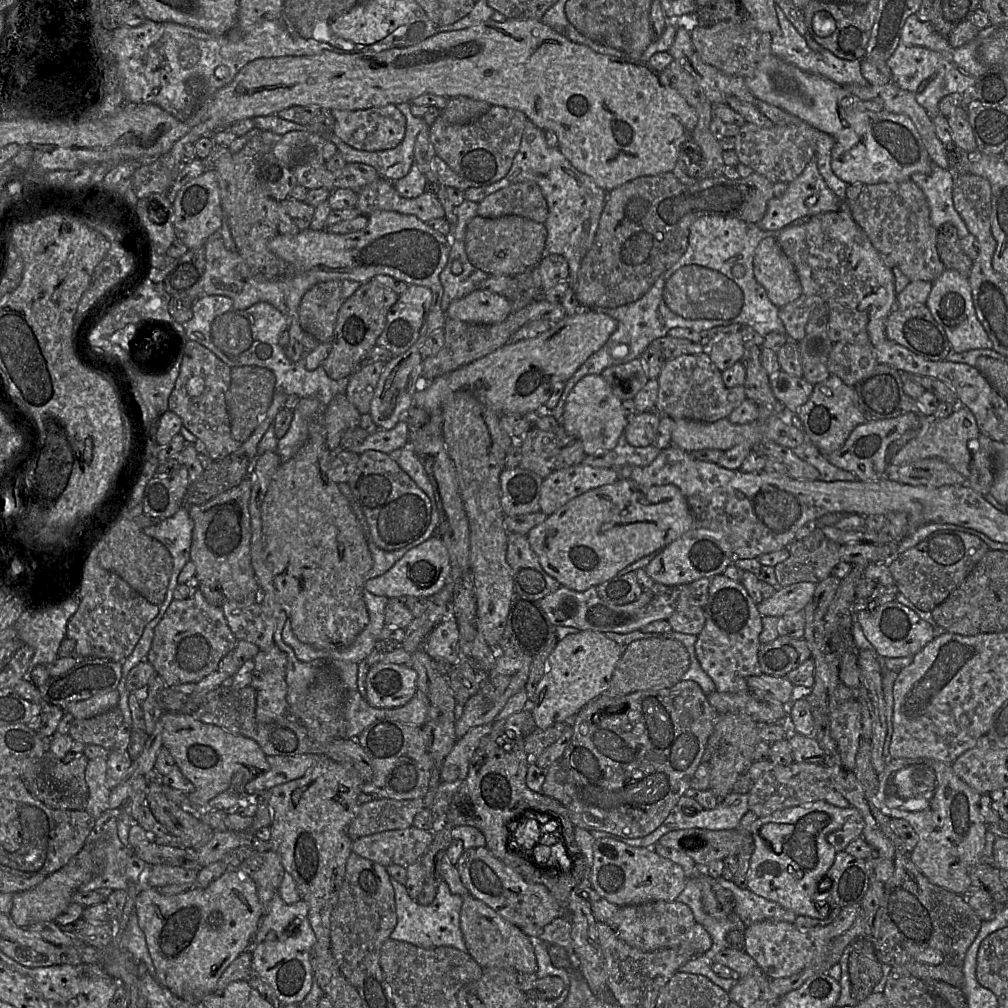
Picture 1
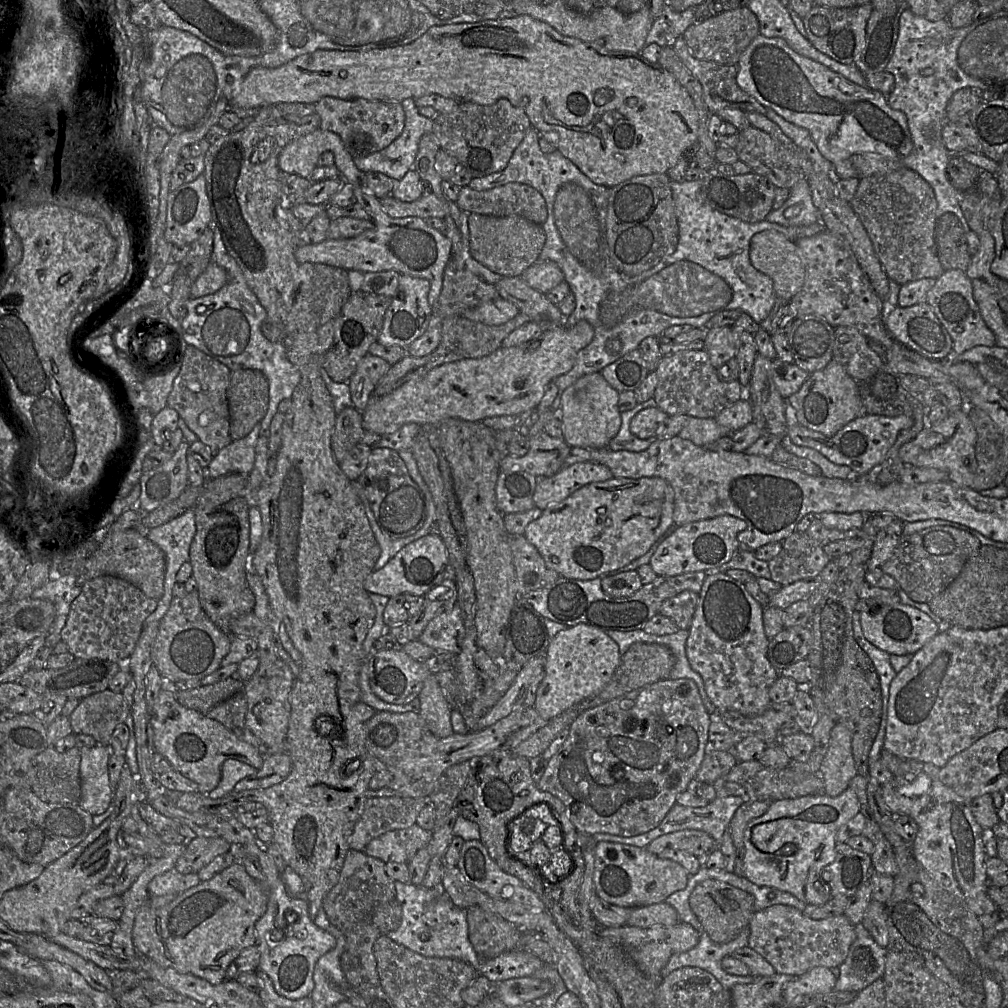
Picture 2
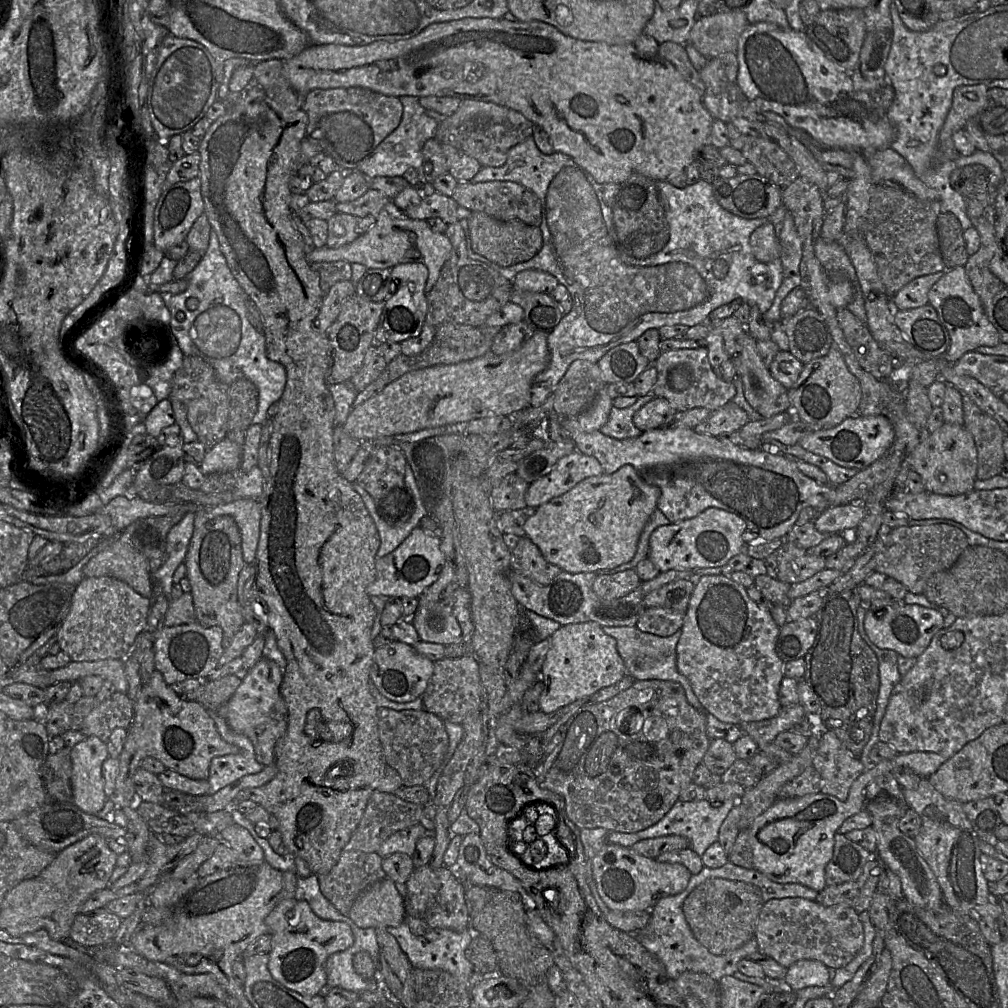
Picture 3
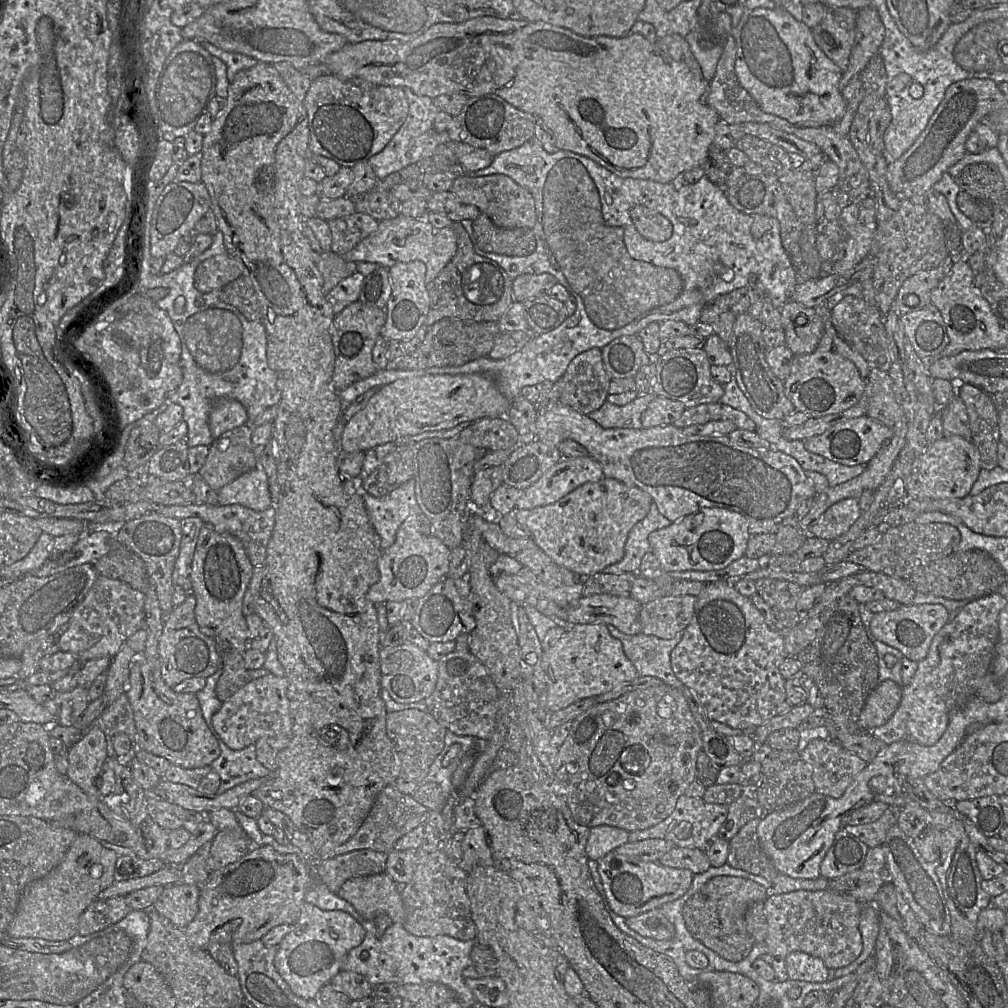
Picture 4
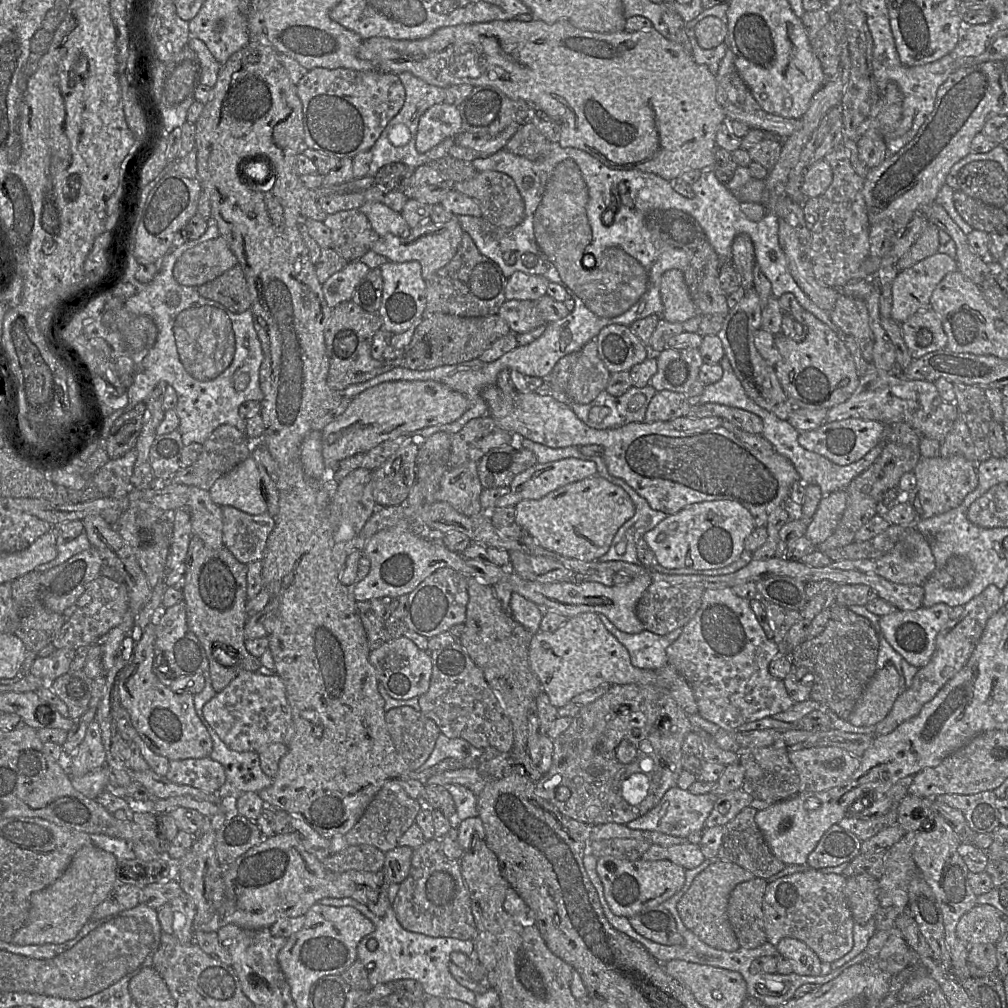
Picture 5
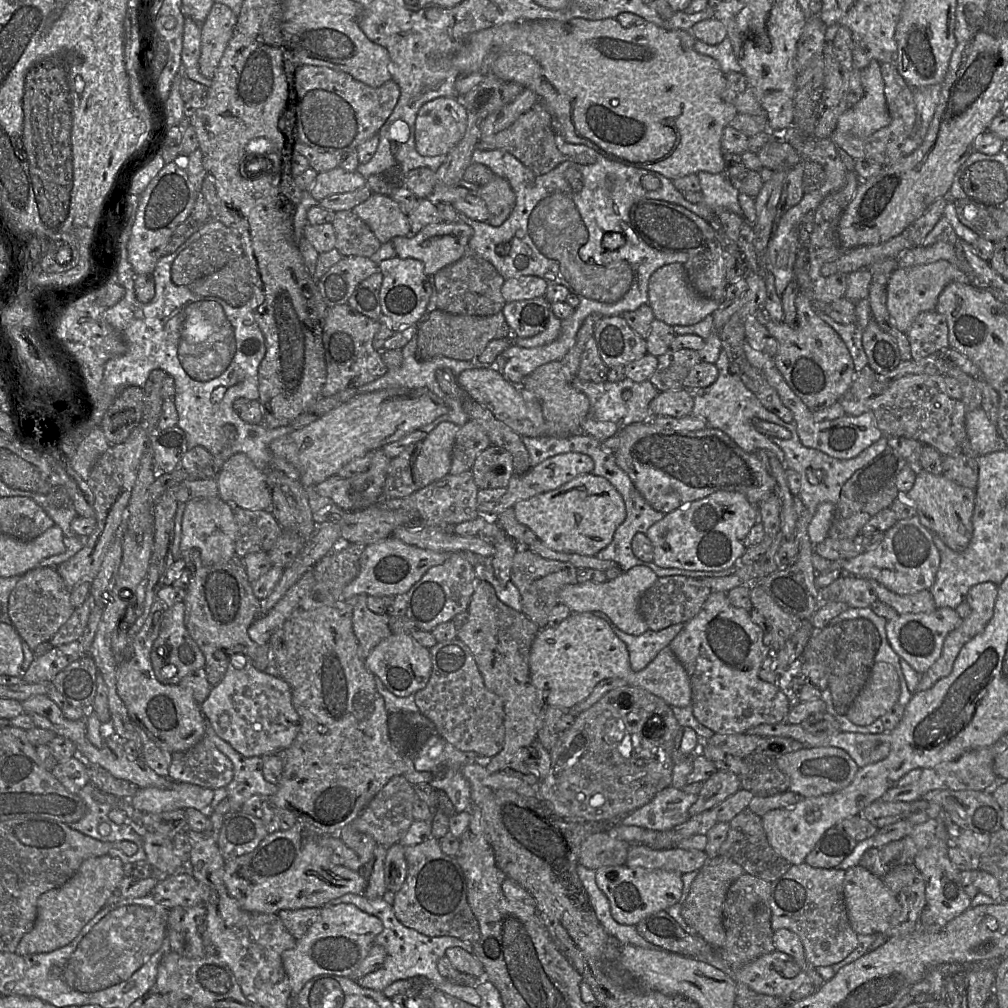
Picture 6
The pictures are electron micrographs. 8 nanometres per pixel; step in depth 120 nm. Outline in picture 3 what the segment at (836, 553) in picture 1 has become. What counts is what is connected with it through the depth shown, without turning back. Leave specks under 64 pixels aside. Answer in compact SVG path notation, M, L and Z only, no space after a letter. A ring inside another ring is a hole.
M783 541L782 545L764 559L767 575L787 583L803 582L825 568L825 558L809 555L806 550Z

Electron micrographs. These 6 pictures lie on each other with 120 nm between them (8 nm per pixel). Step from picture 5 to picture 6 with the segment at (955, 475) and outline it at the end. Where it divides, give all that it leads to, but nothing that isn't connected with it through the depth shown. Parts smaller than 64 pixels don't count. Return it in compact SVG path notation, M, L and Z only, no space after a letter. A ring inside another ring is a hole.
M919 469L913 488L903 497L916 509L920 523L939 536L949 548L957 552L967 548L973 535L972 515L976 490L961 486L943 475Z

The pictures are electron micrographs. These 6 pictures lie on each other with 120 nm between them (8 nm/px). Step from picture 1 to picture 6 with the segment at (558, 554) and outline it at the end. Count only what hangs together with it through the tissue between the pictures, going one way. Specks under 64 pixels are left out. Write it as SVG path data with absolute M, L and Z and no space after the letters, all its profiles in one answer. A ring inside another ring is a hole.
M592 473L579 475L557 489L518 501L513 508L516 519L529 527L543 544L555 551L583 556L596 556L607 547L627 515L619 491L606 478Z

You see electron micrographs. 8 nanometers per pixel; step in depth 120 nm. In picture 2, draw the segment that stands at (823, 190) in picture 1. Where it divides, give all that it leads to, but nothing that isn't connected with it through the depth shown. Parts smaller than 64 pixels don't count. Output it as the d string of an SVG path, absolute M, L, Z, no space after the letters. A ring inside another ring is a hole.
M800 179L790 189L786 202L779 209L772 210L765 220L786 227L810 226L820 222L820 213L812 202L807 180Z

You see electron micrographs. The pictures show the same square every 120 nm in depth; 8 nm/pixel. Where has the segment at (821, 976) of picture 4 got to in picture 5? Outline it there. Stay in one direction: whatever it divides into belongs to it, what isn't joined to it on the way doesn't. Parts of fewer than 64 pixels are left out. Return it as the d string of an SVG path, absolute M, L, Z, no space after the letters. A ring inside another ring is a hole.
M785 937L776 948L781 956L790 960L794 973L802 976L822 975L822 962L803 941Z

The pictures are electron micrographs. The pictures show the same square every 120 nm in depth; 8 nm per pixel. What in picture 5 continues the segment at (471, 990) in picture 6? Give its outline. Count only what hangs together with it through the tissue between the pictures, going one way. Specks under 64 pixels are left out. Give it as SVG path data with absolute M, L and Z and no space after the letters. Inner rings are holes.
M323 898L319 901L320 904L330 905L334 907L351 906L360 911L366 918L368 918L375 926L372 933L365 936L357 946L357 959L364 965L370 962L374 962L375 967L368 972L368 980L372 987L393 982L401 979L413 979L418 981L424 990L425 996L436 996L440 999L456 999L464 1001L475 1007L477 994L472 990L460 985L449 971L449 963L451 961L450 954L458 951L463 952L468 956L474 956L474 942L473 940L460 940L452 937L431 937L421 933L415 933L404 929L398 922L392 907L389 907L384 916L379 917L372 913L367 905L361 904L356 900L347 898ZM370 939L375 939L378 942L378 946L374 951L369 951L367 948L367 942Z

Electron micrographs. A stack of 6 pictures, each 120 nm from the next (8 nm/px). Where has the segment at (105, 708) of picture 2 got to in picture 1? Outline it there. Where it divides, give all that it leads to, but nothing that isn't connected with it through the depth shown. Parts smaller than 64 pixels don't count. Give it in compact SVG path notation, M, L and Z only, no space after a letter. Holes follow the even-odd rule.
M119 707L88 719L74 719L69 735L74 741L102 746L107 750L114 749L118 727L123 723Z

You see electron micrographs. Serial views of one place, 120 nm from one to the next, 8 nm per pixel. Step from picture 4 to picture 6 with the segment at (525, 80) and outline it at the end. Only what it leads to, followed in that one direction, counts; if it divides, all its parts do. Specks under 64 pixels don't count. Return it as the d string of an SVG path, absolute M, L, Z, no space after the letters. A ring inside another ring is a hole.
M573 18L570 20L532 20L506 23L470 34L462 43L453 58L454 66L460 73L479 72L483 75L493 74L505 81L513 81L534 91L538 98L547 105L549 112L560 123L560 134L571 144L584 144L613 162L655 171L666 178L674 180L700 171L710 173L724 172L722 136L724 128L736 117L737 110L733 104L723 99L726 87L725 74L719 63L709 56L695 50L695 41L690 31L666 30L647 22L642 26L625 28L615 18L588 20Z

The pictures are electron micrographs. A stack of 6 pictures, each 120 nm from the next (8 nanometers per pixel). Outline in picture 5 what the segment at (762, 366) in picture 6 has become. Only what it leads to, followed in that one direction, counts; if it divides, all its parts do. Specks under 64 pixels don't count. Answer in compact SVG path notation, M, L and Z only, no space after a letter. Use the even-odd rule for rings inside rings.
M849 417L825 423L814 430L800 432L798 441L803 448L844 466L860 460L877 444L883 443L885 427L883 423L876 420Z

